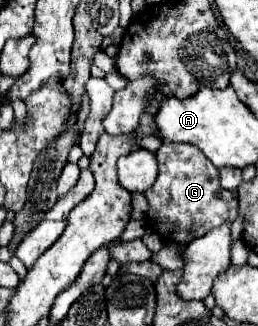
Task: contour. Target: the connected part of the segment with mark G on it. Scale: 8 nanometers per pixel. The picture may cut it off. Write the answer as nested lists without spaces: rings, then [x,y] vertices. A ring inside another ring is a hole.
[[[163,142],[155,152],[159,162],[159,174],[155,184],[145,190],[149,202],[147,224],[163,238],[173,242],[189,242],[195,236],[221,226],[223,222],[233,222],[239,212],[239,204],[229,190],[219,186],[219,170],[209,164],[199,148],[183,142]]]

